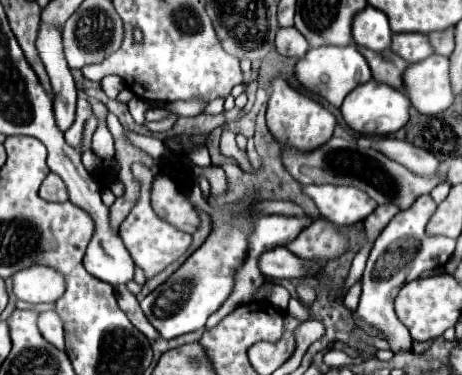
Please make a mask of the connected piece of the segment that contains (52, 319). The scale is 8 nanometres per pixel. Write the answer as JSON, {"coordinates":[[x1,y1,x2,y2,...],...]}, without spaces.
{"coordinates":[[43,312,39,316,39,330,47,342,51,342,57,350,65,352,65,340,63,340,63,324,61,318,55,312]]}

